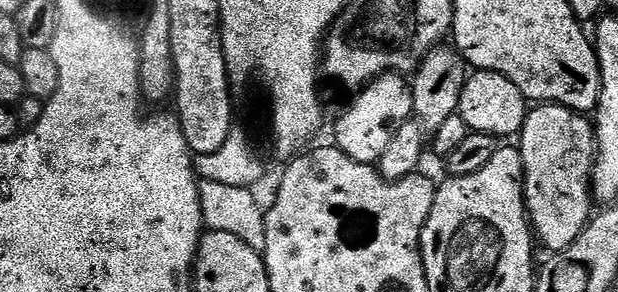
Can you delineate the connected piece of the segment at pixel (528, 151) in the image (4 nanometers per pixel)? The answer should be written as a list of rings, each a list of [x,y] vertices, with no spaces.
[[[545,103],[531,108],[518,136],[524,162],[524,205],[535,238],[549,247],[549,252],[566,249],[582,233],[593,214],[592,169],[596,166],[596,132],[591,118],[559,103]]]

